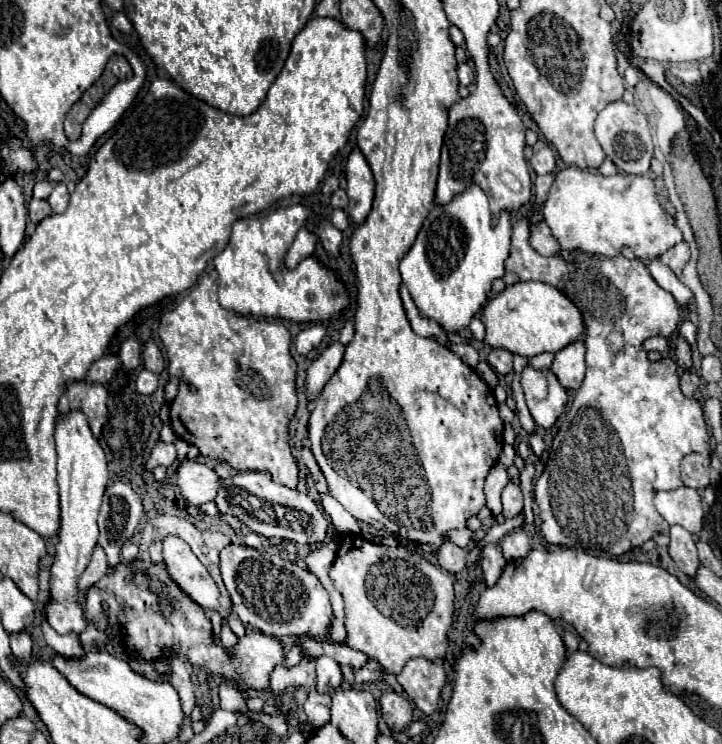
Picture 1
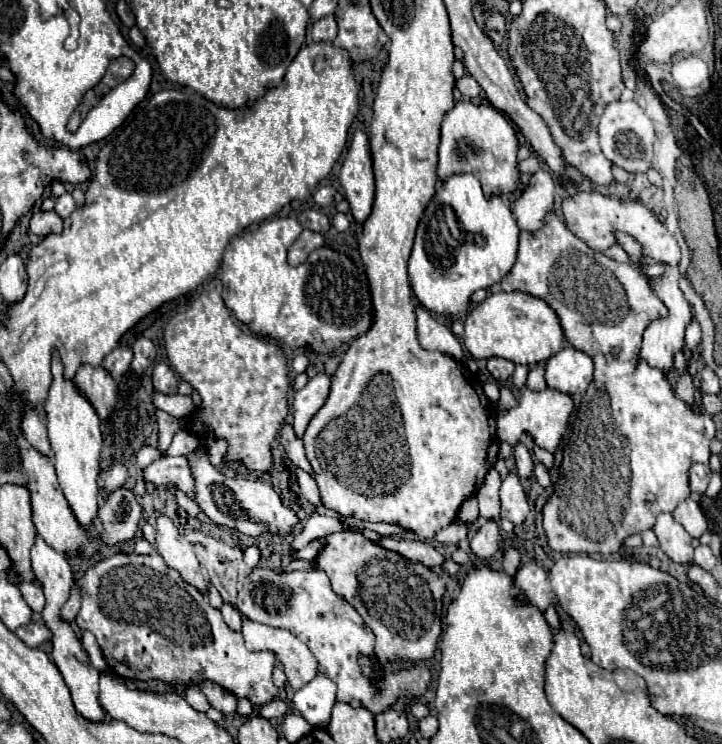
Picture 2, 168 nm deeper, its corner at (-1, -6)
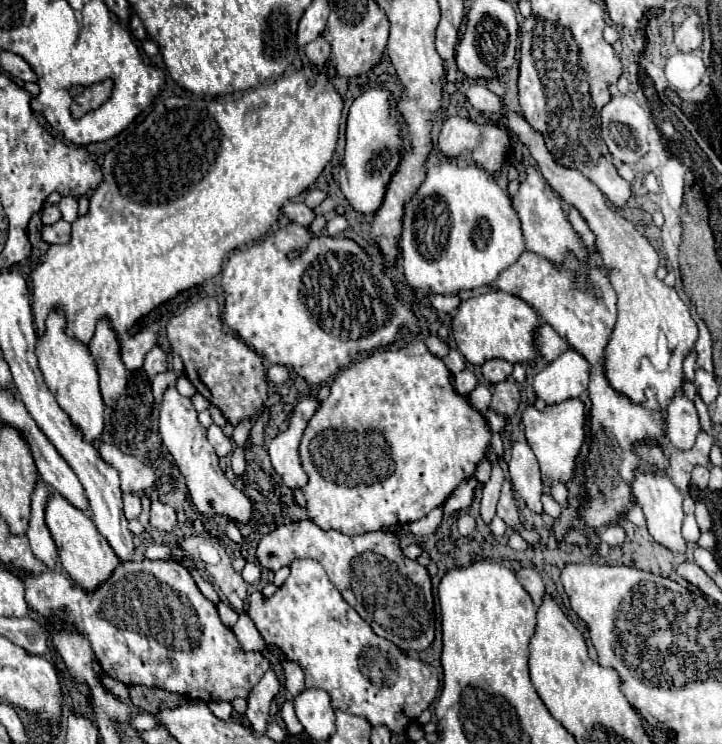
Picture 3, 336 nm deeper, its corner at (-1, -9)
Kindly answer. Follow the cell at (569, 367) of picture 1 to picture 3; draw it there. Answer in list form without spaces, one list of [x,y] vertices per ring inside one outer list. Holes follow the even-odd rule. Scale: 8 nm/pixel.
[[[567,349],[555,361],[551,361],[533,381],[537,397],[547,405],[561,403],[573,397],[579,397],[587,391],[591,367],[583,355],[575,349]]]

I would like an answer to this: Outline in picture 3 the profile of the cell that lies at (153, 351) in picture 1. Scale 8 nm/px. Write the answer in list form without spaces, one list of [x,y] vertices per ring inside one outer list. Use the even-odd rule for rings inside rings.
[[[173,385],[167,387],[163,393],[163,401],[159,409],[159,431],[161,431],[163,445],[173,455],[179,473],[185,479],[185,485],[189,489],[191,501],[197,507],[197,511],[207,517],[227,517],[233,519],[235,523],[247,525],[253,519],[253,509],[257,501],[251,499],[245,491],[237,489],[223,475],[217,461],[217,453],[207,441],[207,429],[197,421],[197,413],[191,405],[191,399],[179,395]]]

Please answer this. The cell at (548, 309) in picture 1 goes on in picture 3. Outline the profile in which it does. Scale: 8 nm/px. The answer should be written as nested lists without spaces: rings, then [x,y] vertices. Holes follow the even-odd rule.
[[[489,291],[479,297],[461,301],[457,315],[453,317],[453,339],[457,349],[473,365],[483,365],[489,359],[503,359],[509,363],[531,363],[539,357],[535,331],[543,325],[537,311],[523,299],[505,291]]]

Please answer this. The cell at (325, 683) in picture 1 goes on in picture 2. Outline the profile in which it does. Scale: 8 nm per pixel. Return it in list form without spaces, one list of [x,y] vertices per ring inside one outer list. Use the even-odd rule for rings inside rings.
[[[317,674],[309,684],[295,692],[293,706],[313,728],[327,728],[331,708],[335,704],[335,692],[335,682],[323,674]]]

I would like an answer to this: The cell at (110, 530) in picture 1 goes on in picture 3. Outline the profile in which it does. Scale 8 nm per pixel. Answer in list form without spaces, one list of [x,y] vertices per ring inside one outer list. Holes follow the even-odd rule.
[[[123,493],[123,513],[125,513],[127,521],[139,517],[139,513],[141,513],[141,501],[139,501],[137,493]]]

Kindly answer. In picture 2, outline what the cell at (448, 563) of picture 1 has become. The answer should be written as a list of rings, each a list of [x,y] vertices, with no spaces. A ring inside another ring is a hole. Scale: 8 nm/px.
[[[381,538],[379,542],[383,548],[399,552],[401,556],[405,556],[407,560],[417,560],[429,568],[433,566],[441,566],[445,556],[441,552],[437,552],[431,544],[421,542],[421,540],[403,540],[403,538]]]

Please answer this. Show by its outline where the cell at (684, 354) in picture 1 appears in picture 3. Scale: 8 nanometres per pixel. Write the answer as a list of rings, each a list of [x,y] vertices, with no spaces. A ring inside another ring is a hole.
[[[677,391],[667,407],[667,425],[667,433],[673,445],[677,445],[679,449],[693,447],[693,441],[701,431],[701,425],[695,403],[689,397],[685,397],[683,391]]]

